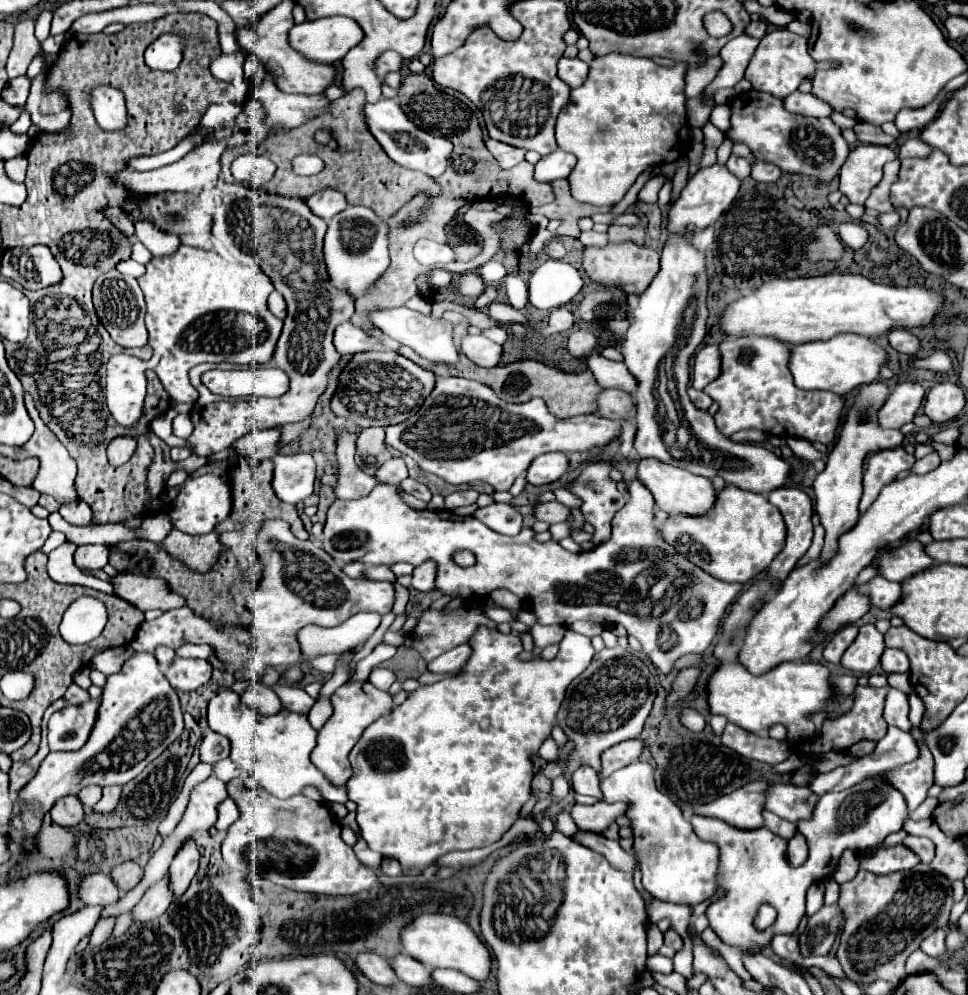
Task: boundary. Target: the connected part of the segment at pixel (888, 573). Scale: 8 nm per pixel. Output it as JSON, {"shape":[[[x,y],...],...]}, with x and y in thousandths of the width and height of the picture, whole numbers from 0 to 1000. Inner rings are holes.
{"shape":[[[933,544],[929,552],[916,554],[910,560],[910,568],[912,580],[916,580],[918,584],[933,586],[939,580],[962,572],[966,568],[966,562],[956,556],[956,550],[949,544]]]}

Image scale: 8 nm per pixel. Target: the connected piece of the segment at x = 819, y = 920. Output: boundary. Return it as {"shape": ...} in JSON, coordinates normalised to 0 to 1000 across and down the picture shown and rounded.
{"shape":[[[865,910],[848,912],[842,920],[836,922],[834,932],[825,940],[827,960],[854,960],[865,942],[865,932],[871,928],[871,920]]]}

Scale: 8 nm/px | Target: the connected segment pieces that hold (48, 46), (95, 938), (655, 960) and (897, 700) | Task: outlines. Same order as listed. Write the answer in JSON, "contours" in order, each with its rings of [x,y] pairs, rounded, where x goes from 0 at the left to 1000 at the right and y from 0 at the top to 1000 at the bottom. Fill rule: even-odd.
{"contours":[[[[52,35],[48,40],[45,40],[42,45],[45,52],[50,54],[60,54],[65,48],[65,43],[68,41],[66,35]]],[[[115,922],[115,924],[104,924],[104,926],[98,930],[96,938],[94,938],[92,952],[102,952],[102,950],[113,942],[113,938],[115,938],[115,934],[117,934],[117,928],[119,928],[119,924],[117,924],[117,922]]],[[[681,959],[670,961],[668,964],[668,973],[686,979],[694,978],[695,977],[694,964],[686,962]]],[[[918,692],[916,705],[914,705],[914,725],[918,729],[925,729],[933,735],[941,735],[941,725],[939,725],[939,707],[937,707],[937,698],[929,692]]]]}

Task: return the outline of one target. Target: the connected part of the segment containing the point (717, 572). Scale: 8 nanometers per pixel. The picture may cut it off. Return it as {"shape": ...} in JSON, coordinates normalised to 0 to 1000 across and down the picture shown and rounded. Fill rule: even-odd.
{"shape":[[[757,487],[743,495],[739,510],[730,518],[716,522],[695,518],[683,530],[683,536],[687,544],[697,548],[697,552],[710,558],[712,564],[751,586],[772,586],[780,582],[796,568],[811,548],[811,526],[805,512],[788,497]]]}

